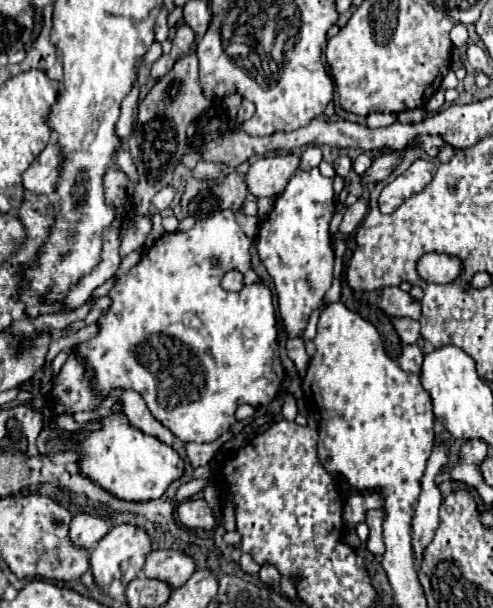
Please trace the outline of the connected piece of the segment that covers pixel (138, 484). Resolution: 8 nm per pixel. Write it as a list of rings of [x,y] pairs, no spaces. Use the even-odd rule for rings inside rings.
[[[114,406],[114,412],[104,418],[104,428],[90,434],[80,434],[82,458],[80,470],[90,476],[96,484],[100,484],[110,494],[124,500],[156,500],[166,488],[184,474],[184,460],[176,450],[158,442],[154,436],[146,436],[134,426],[128,424],[124,414],[120,414],[120,406]]]

